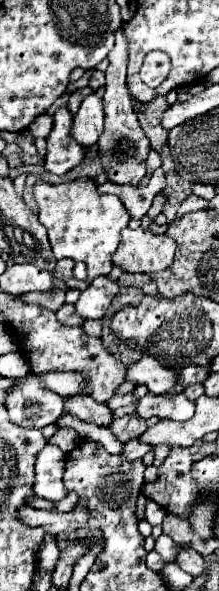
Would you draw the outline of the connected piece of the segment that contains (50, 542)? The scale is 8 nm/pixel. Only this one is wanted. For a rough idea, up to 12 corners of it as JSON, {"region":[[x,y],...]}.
{"region":[[45,534],[38,552],[39,567],[55,569],[59,549],[54,536]]}

